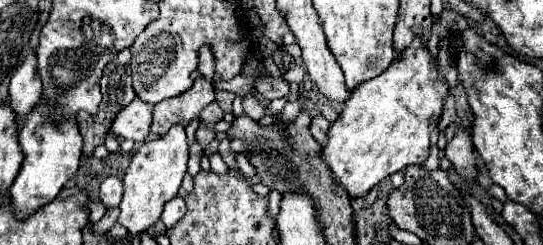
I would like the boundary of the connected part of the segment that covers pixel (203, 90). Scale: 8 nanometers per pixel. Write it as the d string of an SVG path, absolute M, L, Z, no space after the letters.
M210 48L200 50L200 64L198 70L202 79L197 79L190 92L184 92L182 96L176 96L174 100L162 100L162 104L154 106L154 122L152 132L156 136L162 136L170 130L172 124L184 124L188 126L192 118L196 118L212 100L214 100L214 56Z

